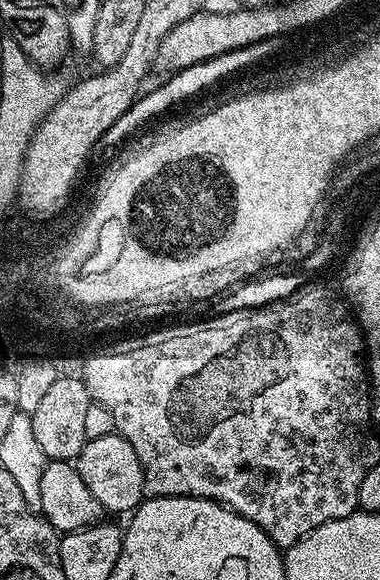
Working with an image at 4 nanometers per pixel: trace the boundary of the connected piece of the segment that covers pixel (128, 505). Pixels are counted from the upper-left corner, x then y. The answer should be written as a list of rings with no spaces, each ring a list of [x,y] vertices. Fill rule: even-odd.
[[[114,431],[99,439],[86,441],[83,451],[75,458],[75,464],[83,483],[87,483],[91,495],[99,499],[106,514],[132,514],[146,496],[143,467],[139,463],[139,455],[135,455],[135,447],[127,443],[121,434]]]

